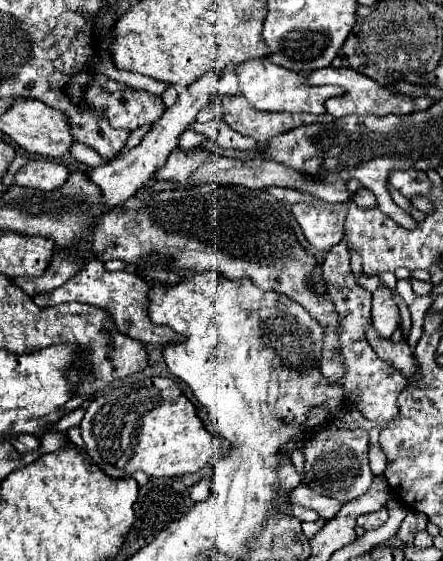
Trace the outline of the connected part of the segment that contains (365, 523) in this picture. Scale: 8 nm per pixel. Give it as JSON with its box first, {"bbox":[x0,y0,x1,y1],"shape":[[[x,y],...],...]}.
{"bbox":[358,509,388,529],"shape":[[[382,509],[382,511],[378,511],[378,513],[360,515],[360,517],[358,517],[358,525],[364,527],[364,529],[374,529],[374,527],[380,527],[386,519],[388,519],[388,511]]]}

